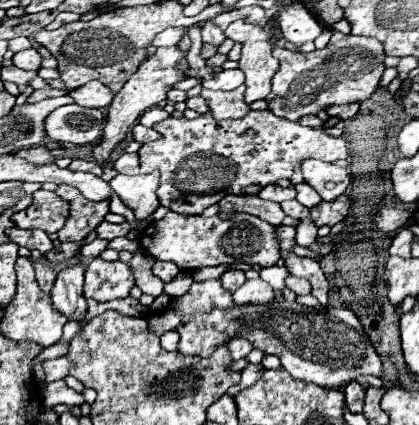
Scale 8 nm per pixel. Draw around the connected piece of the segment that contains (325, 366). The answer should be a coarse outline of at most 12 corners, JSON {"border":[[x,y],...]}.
{"border":[[276,303],[182,317],[182,355],[246,337],[304,383],[382,375],[350,309]]}

